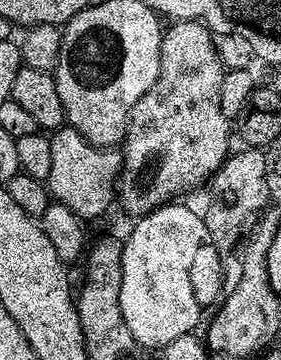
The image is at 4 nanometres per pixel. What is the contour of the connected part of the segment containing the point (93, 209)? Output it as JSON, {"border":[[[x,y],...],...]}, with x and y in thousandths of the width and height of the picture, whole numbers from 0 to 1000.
{"border":[[[224,344],[217,358],[174,372],[185,419],[181,481],[171,494],[171,533],[196,561],[242,575],[246,586],[295,617],[331,603],[363,603],[413,558],[420,489],[434,472],[434,431],[416,411],[352,414],[313,397],[253,347]]]}

